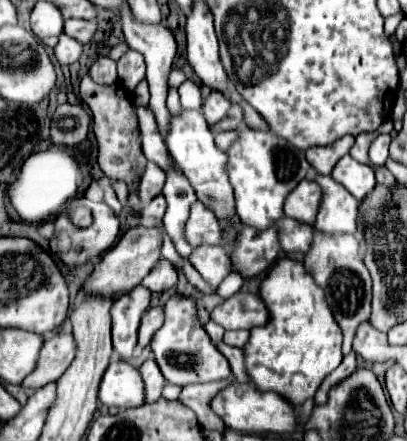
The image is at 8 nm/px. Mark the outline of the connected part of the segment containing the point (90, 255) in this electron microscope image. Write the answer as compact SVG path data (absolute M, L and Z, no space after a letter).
M80 198L80 204L92 210L94 220L88 228L76 228L66 210L56 218L56 234L66 232L70 236L70 250L64 254L64 262L70 268L80 266L86 260L96 260L102 252L112 248L120 232L120 222L110 206L104 202L90 202L86 198Z

